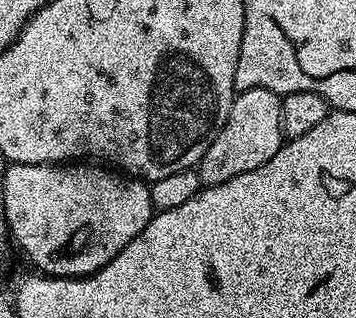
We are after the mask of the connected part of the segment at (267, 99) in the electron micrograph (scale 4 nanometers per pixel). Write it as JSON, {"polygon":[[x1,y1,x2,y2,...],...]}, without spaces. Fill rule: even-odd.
{"polygon":[[248,89,239,91,234,96,234,104,228,109,228,117,216,133,212,145,196,164,196,170,203,184,207,187,220,185,224,181,232,181,232,177,240,177,240,173,248,173,264,161,272,161,282,147,282,96,268,89]]}

